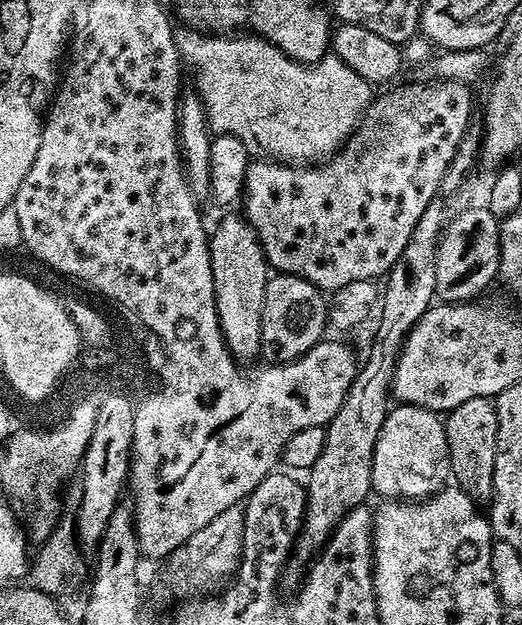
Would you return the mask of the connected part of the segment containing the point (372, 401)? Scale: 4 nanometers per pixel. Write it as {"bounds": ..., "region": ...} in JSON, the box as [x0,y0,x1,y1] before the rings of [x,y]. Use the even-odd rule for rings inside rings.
{"bounds":[296,386,390,561],"region":[[[376,386],[368,387],[358,412],[352,406],[345,406],[329,425],[329,444],[313,471],[314,484],[308,494],[308,513],[297,537],[296,556],[309,561],[321,551],[339,527],[341,520],[358,507],[363,507],[375,485],[372,468],[375,464],[377,438],[390,411],[386,394]]]}

